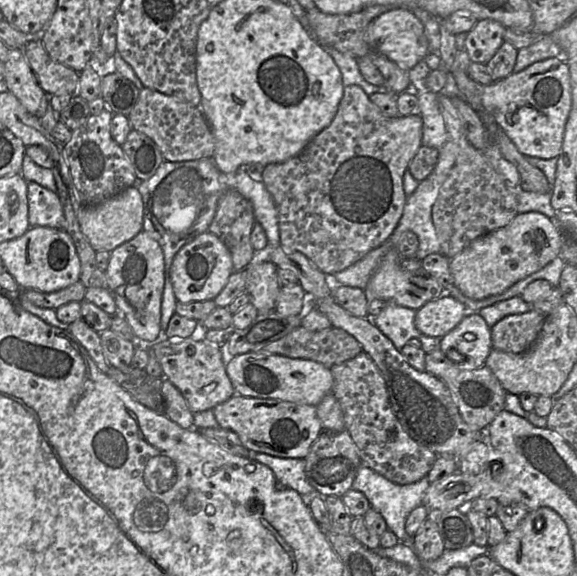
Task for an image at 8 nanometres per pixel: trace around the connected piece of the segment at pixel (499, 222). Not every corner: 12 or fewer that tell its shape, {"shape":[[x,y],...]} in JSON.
{"shape":[[439,93],[455,159],[432,207],[440,252],[452,259],[507,226],[517,199],[468,142]]}

